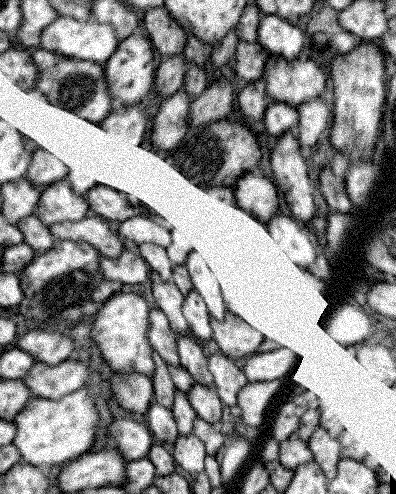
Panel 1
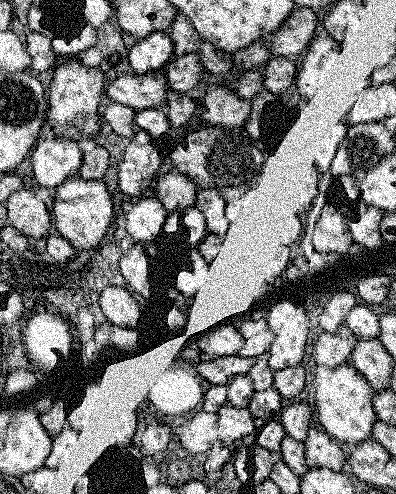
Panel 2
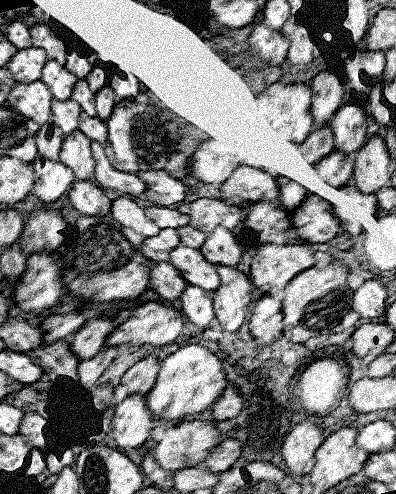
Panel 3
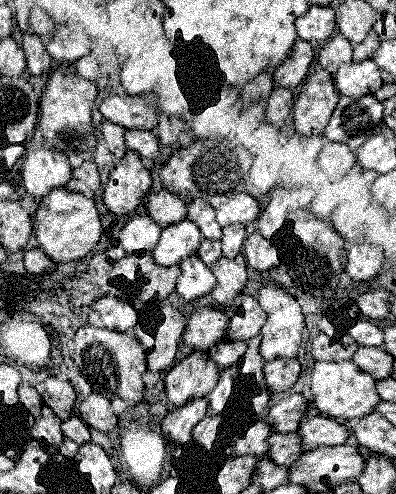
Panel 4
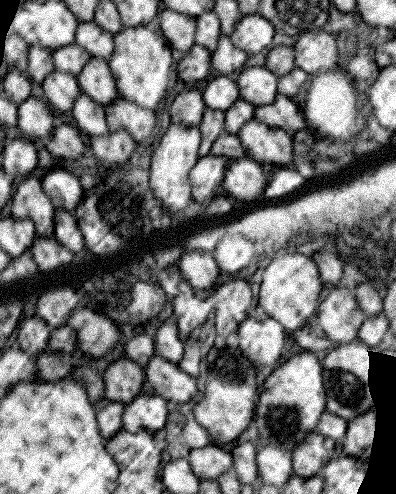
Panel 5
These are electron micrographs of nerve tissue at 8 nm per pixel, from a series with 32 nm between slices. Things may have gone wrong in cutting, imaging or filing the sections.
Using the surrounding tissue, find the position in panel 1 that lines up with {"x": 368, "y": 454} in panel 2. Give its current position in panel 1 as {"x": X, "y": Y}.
{"x": 24, "y": 476}

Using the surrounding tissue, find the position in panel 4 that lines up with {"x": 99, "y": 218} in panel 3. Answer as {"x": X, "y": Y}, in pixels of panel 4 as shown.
{"x": 243, "y": 178}

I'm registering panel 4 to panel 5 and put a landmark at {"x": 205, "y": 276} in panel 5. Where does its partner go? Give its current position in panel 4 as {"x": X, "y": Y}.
{"x": 160, "y": 205}

